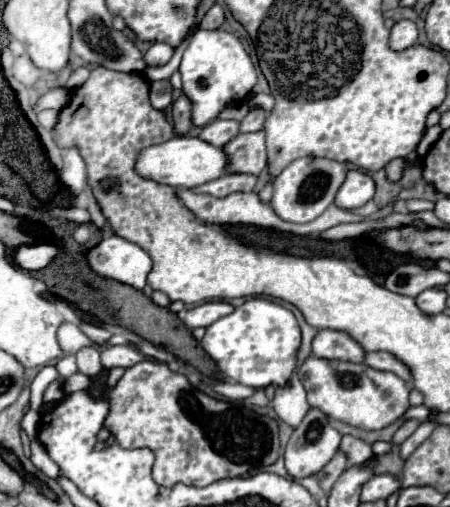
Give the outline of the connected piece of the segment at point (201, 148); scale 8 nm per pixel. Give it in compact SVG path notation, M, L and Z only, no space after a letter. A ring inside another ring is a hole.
M180 136L164 144L144 148L136 160L136 172L140 176L174 188L194 188L212 182L222 174L226 174L226 168L228 168L228 154L224 154L222 148L212 146L210 142L204 142L202 138L194 136Z

